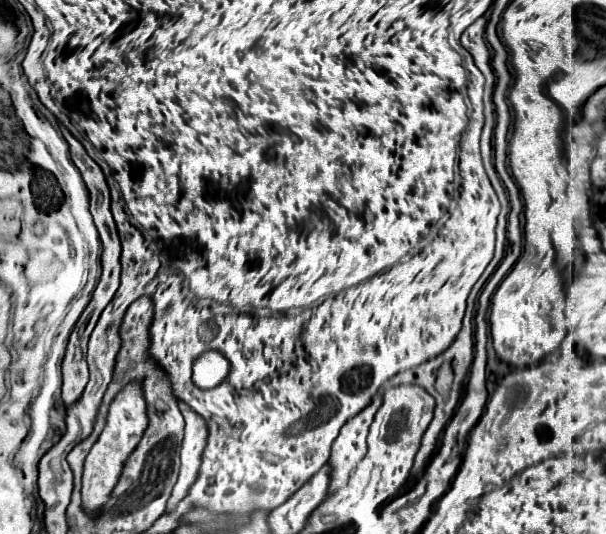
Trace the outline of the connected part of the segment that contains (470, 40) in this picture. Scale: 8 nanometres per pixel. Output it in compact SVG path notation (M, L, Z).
M480 17L478 21L474 21L464 33L462 33L462 45L472 53L474 57L474 63L476 67L484 73L486 77L486 85L484 85L484 115L486 115L486 123L484 123L484 131L482 131L482 157L484 157L484 167L486 167L486 173L492 181L492 187L502 203L502 197L500 195L506 195L506 189L504 189L504 183L500 181L496 169L494 169L494 161L492 161L492 131L494 131L494 103L492 103L492 91L494 91L494 83L496 83L496 77L492 73L492 67L490 67L490 51L488 51L488 45L484 41L484 27L486 27L486 19Z

